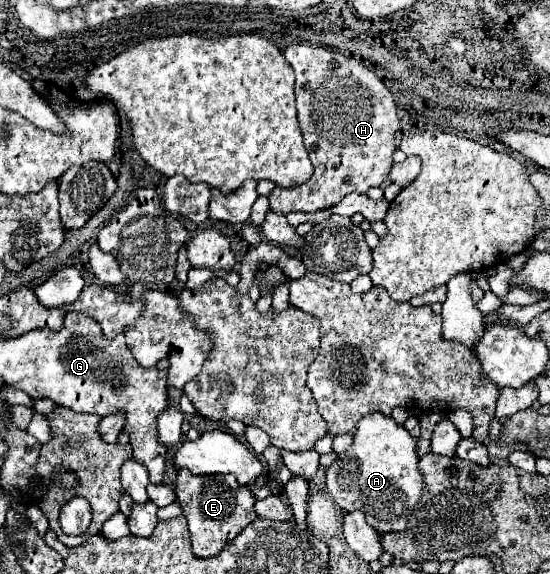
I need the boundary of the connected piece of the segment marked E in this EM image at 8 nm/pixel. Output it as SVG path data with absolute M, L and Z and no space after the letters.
M185 469L185 471L179 471L177 475L175 493L177 493L177 501L181 503L183 515L189 521L191 545L197 557L213 557L221 553L221 549L231 539L235 539L251 521L257 519L257 513L253 509L255 495L249 491L249 487L239 485L237 477L233 475L193 477Z

